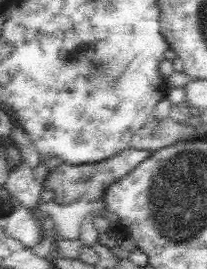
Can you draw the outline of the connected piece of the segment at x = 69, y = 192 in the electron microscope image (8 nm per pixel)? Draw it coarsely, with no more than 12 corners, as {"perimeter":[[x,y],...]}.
{"perimeter":[[128,147],[83,165],[63,163],[44,186],[56,203],[94,200],[105,186],[152,156]]}

